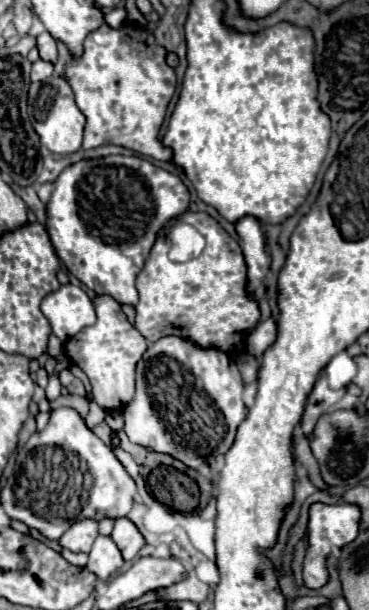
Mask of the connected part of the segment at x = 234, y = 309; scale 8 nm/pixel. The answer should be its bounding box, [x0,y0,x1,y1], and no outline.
[136,212,258,356]

